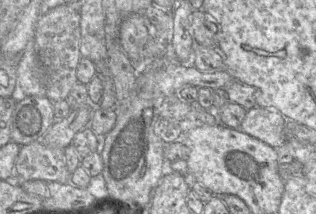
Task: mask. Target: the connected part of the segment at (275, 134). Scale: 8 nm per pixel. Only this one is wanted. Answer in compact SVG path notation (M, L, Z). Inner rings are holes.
M254 107L247 110L240 130L274 149L286 142L286 118L272 108Z

